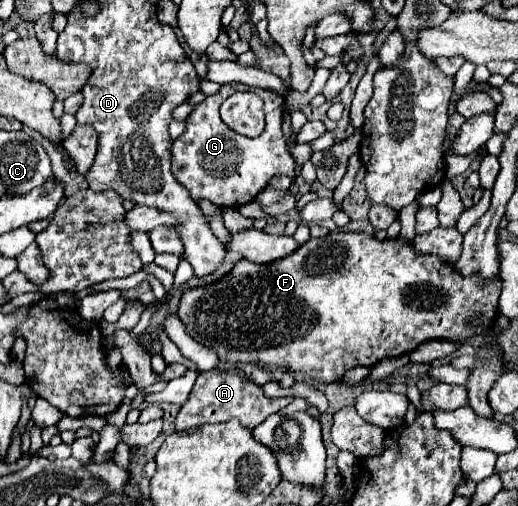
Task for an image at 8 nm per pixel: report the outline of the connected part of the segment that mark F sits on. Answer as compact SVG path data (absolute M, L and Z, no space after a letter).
M328 233L322 239L310 239L308 243L304 243L298 251L294 251L292 255L288 255L286 259L274 261L270 265L256 265L250 263L246 259L238 261L236 267L232 269L232 273L228 273L224 279L216 281L214 285L208 287L196 287L196 289L188 289L182 295L180 301L180 309L178 309L178 317L182 319L182 323L186 325L186 333L196 339L198 343L212 347L218 357L220 357L220 371L238 371L234 367L236 361L244 361L244 363L264 363L264 365L278 365L278 367L286 367L290 371L302 371L318 381L340 381L344 377L344 373L348 369L354 367L372 367L378 361L386 359L386 357L400 357L406 355L410 351L414 351L418 345L422 345L424 341L430 339L444 339L444 341L452 341L452 343L464 343L466 339L478 335L478 329L470 329L470 325L466 325L466 321L470 321L470 317L474 317L474 313L482 313L482 317L494 317L494 313L498 313L498 297L500 297L500 289L502 289L502 281L498 279L498 285L494 285L494 281L490 281L490 285L486 285L486 281L478 281L478 277L462 277L462 273L456 271L454 277L454 265L448 265L446 261L442 261L440 257L434 255L416 255L412 243L406 243L402 239L384 239L378 241L376 237L368 235L368 233Z

